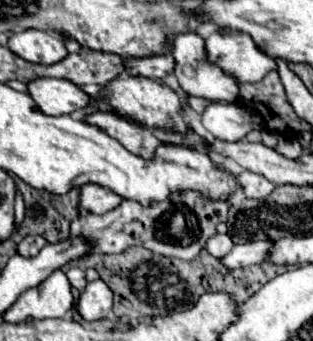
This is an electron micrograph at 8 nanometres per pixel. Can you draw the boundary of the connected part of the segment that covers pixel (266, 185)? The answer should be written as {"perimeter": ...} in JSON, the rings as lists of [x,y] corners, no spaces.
{"perimeter":[[[242,170],[242,172],[238,174],[238,182],[242,184],[246,198],[258,198],[258,200],[262,200],[264,196],[268,196],[268,194],[276,188],[274,182],[266,180],[266,178],[260,176],[260,174],[254,174],[254,172],[250,172],[250,170]]]}

